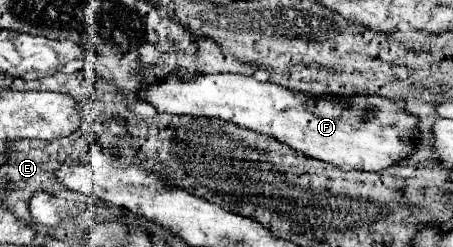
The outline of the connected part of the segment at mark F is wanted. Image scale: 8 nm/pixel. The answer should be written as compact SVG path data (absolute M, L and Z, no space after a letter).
M173 72L173 76L155 82L141 82L137 86L137 96L153 104L159 112L219 118L241 128L275 136L305 156L331 162L345 170L359 168L381 172L409 156L417 138L417 120L405 112L405 104L401 102L391 102L381 96L319 100L243 74L201 74L193 80L185 80L181 74Z

